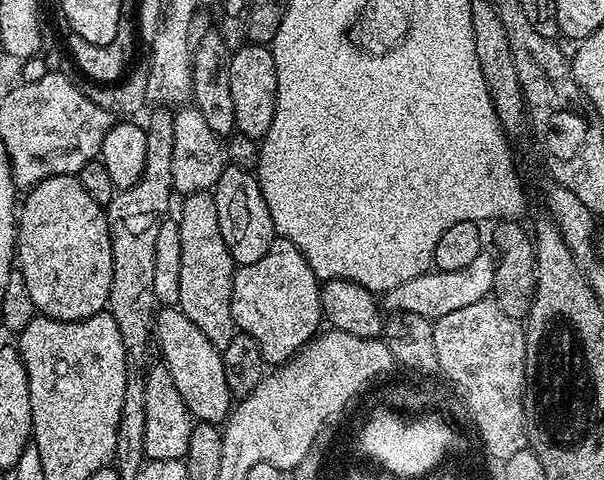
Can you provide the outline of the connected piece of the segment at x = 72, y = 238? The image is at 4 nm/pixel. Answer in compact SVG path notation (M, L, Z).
M63 173L62 175L54 175L47 177L31 186L27 190L28 198L23 198L22 204L18 209L18 224L16 226L16 256L18 262L18 272L24 276L26 283L26 291L30 291L30 299L34 299L34 307L37 314L45 317L52 317L56 321L81 321L95 313L105 312L108 296L111 287L111 243L110 231L107 225L107 215L105 210L98 203L94 203L94 199L90 199L90 194L86 192L86 187L82 187L79 176Z

